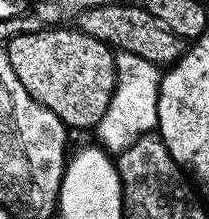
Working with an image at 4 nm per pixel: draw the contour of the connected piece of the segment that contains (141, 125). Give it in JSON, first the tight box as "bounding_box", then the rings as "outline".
{"bounding_box":[94,51,161,155],"outline":[[[118,51],[115,54],[116,89],[104,117],[94,128],[98,135],[97,142],[110,155],[119,155],[130,147],[137,138],[153,132],[158,126],[159,85],[161,70],[154,63],[147,61],[139,54]]]}

